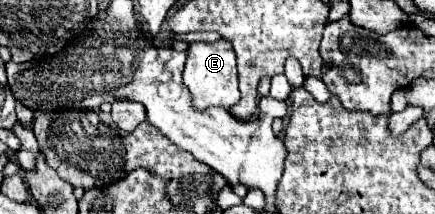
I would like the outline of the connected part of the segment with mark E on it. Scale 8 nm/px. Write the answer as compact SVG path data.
M227 39L215 43L193 43L187 49L187 61L183 71L183 83L193 93L195 109L207 109L219 105L223 109L233 107L239 101L239 83L237 83L237 65L235 51Z

